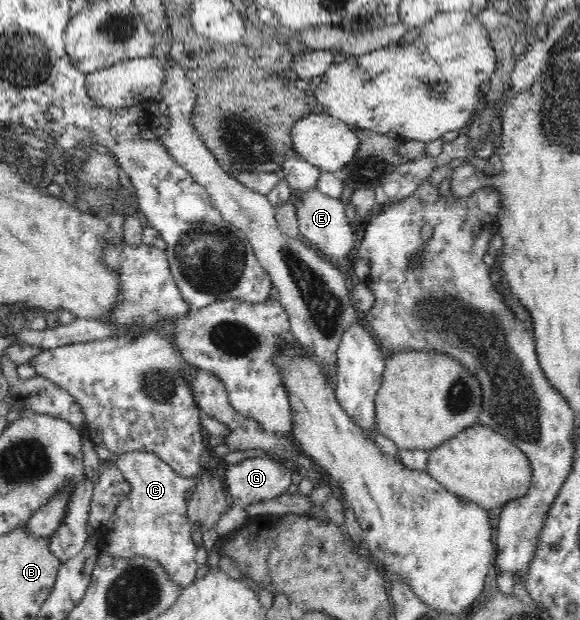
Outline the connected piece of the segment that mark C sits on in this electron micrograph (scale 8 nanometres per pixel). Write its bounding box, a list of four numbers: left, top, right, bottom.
[98,451,207,590]

